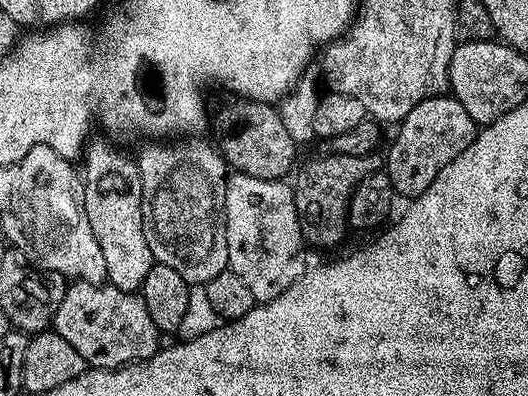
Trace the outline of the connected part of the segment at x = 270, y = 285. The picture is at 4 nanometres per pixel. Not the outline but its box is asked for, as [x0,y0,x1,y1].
[226,175,309,303]

